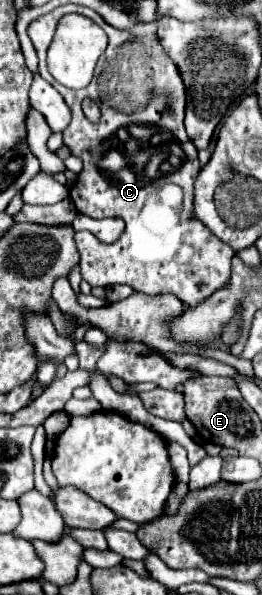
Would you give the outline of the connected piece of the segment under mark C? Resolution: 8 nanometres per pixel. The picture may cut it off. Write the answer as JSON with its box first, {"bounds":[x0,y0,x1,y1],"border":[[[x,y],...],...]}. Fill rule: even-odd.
{"bounds":[40,24,234,306],"border":[[[104,24],[102,28],[104,28],[104,32],[108,34],[108,48],[106,48],[106,52],[100,56],[100,60],[98,60],[98,64],[96,64],[94,78],[92,78],[92,82],[90,82],[88,88],[84,88],[84,90],[70,90],[70,88],[64,88],[62,84],[56,84],[56,80],[52,80],[52,74],[46,70],[46,60],[40,60],[40,76],[42,76],[46,82],[50,82],[50,84],[62,94],[62,98],[66,100],[66,104],[68,104],[70,110],[72,110],[72,122],[70,122],[70,126],[64,130],[64,144],[70,148],[72,156],[78,156],[78,158],[82,160],[82,164],[84,164],[84,168],[82,168],[82,172],[78,174],[78,180],[76,180],[76,184],[74,184],[74,188],[76,188],[76,192],[78,192],[78,200],[76,200],[78,212],[82,212],[82,214],[96,219],[118,216],[124,218],[124,222],[126,222],[124,234],[122,234],[116,242],[112,242],[112,244],[100,242],[94,234],[88,231],[75,233],[74,240],[77,249],[80,250],[82,278],[84,278],[92,288],[94,288],[94,286],[106,288],[106,286],[112,286],[112,284],[128,284],[128,286],[134,288],[136,292],[142,292],[142,294],[148,294],[148,296],[174,294],[176,298],[180,298],[180,302],[182,302],[184,306],[198,306],[200,302],[204,302],[204,298],[210,298],[216,290],[224,288],[224,286],[230,282],[230,260],[232,260],[232,256],[234,256],[234,250],[232,250],[226,242],[222,242],[220,238],[216,238],[202,222],[196,222],[196,218],[192,218],[192,180],[196,178],[196,174],[198,174],[198,170],[200,170],[200,162],[198,162],[198,152],[196,152],[196,148],[192,146],[192,142],[190,142],[190,138],[188,138],[188,134],[186,134],[186,130],[184,130],[186,88],[184,88],[184,82],[182,82],[180,70],[178,70],[178,66],[168,58],[168,54],[164,54],[164,50],[162,50],[162,46],[160,46],[160,42],[158,42],[158,38],[156,38],[156,28],[154,28],[154,26],[142,24],[142,26],[140,26],[140,32],[138,32],[138,26],[134,26],[134,28],[130,28],[130,30],[124,30],[124,32],[114,30],[114,28],[108,26],[108,24]],[[84,98],[92,98],[92,100],[98,102],[98,106],[102,108],[102,122],[92,124],[90,120],[86,120],[86,116],[82,114],[82,108],[80,108],[80,104],[82,104]],[[110,152],[116,152],[116,154],[120,156],[120,164],[124,164],[124,168],[104,168],[104,166],[102,166],[102,160],[104,160]],[[164,184],[176,184],[176,186],[182,188],[182,192],[184,192],[182,210],[178,210],[176,206],[168,206],[168,204],[164,202],[164,200],[166,200],[166,198],[162,196],[162,186],[164,186]]]}

